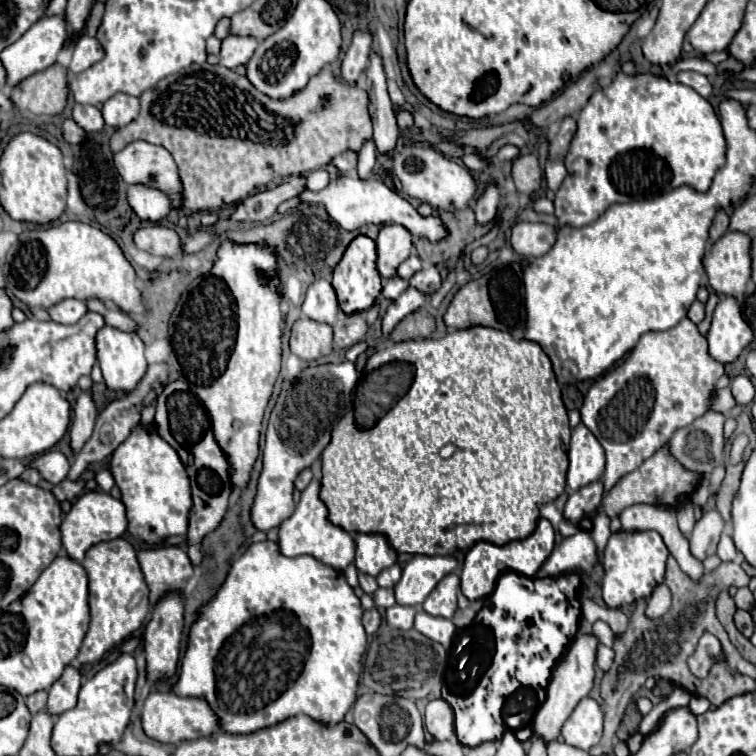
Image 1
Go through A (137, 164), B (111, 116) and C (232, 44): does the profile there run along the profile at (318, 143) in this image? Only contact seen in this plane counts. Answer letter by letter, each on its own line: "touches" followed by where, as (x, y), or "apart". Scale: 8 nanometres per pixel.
A: touches (168, 153)
B: touches (133, 119)
C: touches (226, 67)

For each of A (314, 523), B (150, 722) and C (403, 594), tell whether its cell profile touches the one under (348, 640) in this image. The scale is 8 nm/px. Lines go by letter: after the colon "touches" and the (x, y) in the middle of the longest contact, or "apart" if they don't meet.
A: touches (308, 555)
B: touches (204, 701)
C: apart

